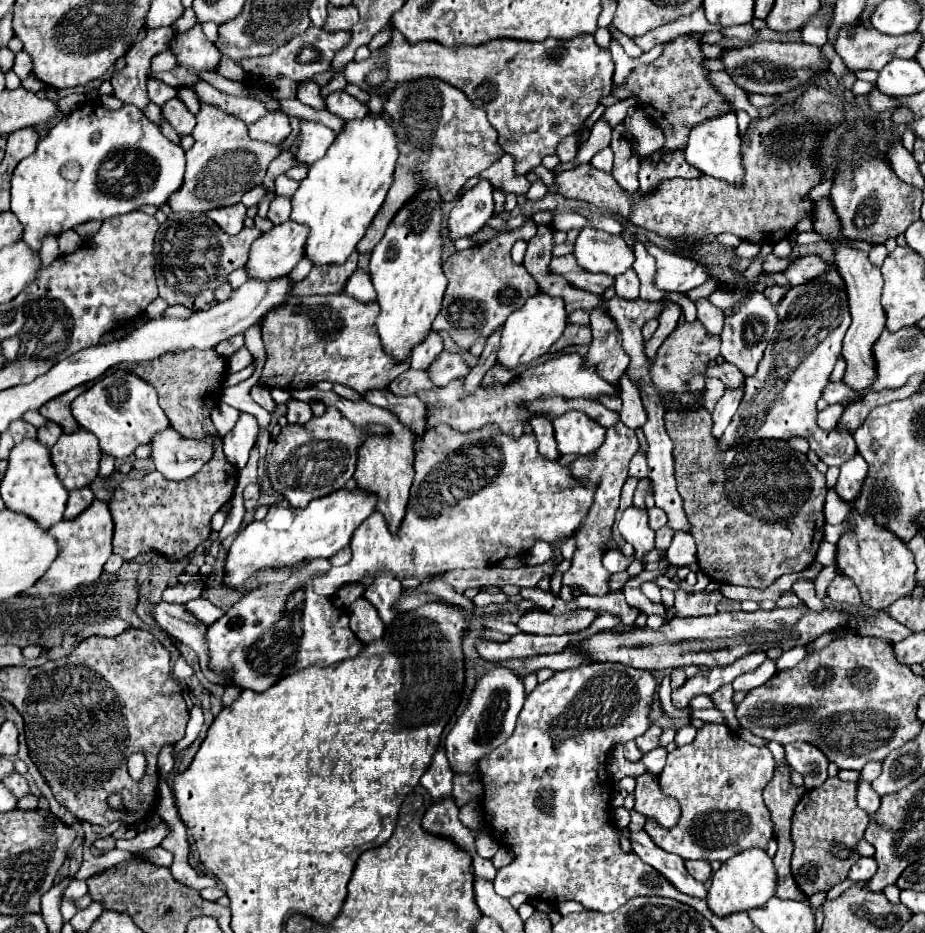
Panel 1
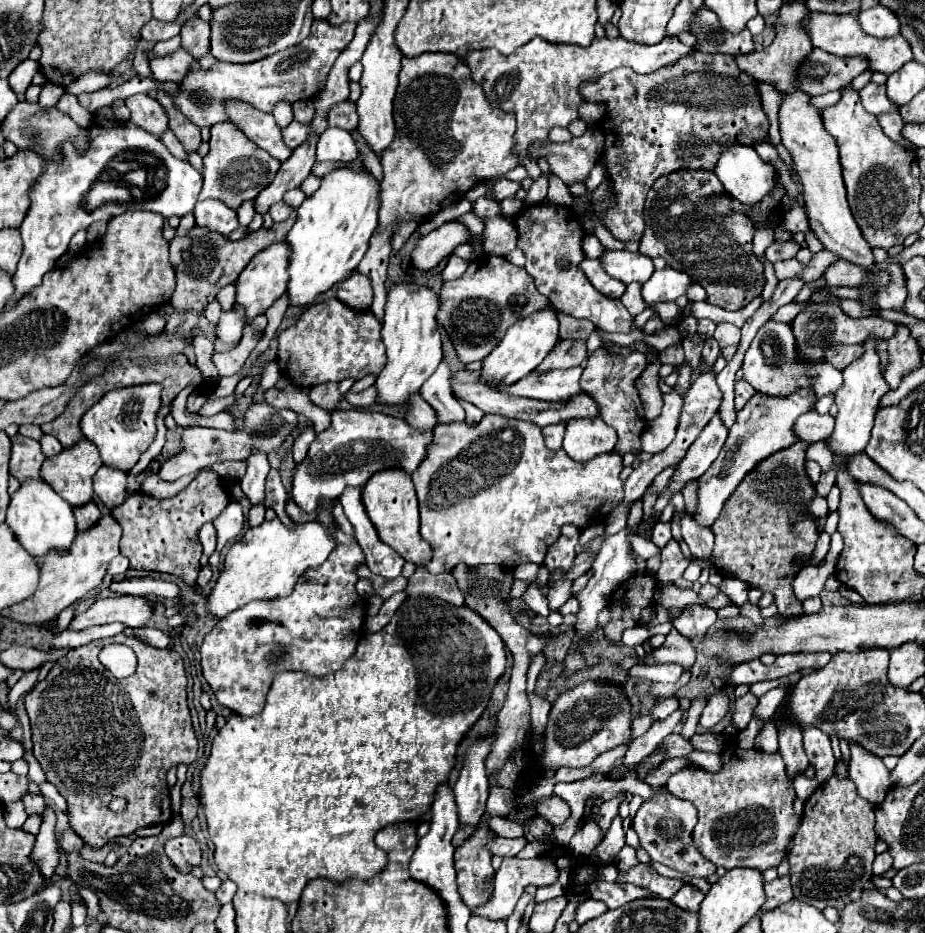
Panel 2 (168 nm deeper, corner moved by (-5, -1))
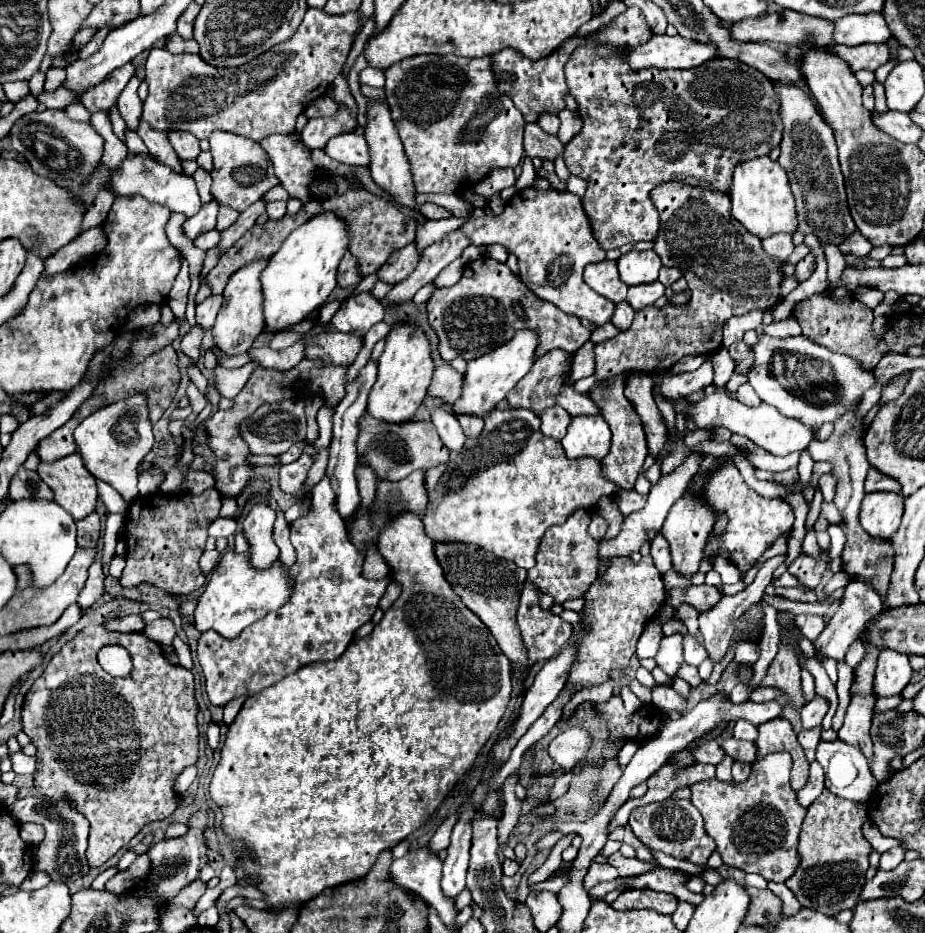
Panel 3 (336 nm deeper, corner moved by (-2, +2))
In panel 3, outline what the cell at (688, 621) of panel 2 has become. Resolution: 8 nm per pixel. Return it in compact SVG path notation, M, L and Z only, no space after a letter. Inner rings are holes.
M684 633L684 661L688 665L698 667L706 657L708 657L708 653L706 653L704 645L698 641L698 637L692 633Z

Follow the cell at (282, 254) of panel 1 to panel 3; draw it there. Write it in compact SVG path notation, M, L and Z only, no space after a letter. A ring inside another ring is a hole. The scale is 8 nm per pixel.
M256 259L250 265L238 269L226 289L224 289L224 305L222 305L222 313L218 313L218 319L214 323L212 335L216 341L216 347L220 347L222 351L226 351L228 355L238 355L250 349L250 345L254 343L254 339L258 337L258 333L264 327L264 293L262 293L262 283L260 283L260 273L266 269L268 259Z

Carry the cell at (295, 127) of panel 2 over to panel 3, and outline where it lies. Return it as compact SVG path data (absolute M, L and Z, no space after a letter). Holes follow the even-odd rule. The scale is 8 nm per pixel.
M340 107L338 117L318 117L318 119L310 119L304 127L304 131L300 133L300 139L306 147L310 149L324 149L326 141L338 133L346 133L346 131L354 131L356 127L356 119L344 109Z

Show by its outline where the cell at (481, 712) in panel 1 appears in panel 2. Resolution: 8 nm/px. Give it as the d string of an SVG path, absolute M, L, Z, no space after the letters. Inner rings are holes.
M495 736L477 740L465 756L461 776L453 788L457 816L459 816L459 828L477 826L485 812L487 788L489 788L489 780L485 774L485 758L489 754L493 740L495 740Z

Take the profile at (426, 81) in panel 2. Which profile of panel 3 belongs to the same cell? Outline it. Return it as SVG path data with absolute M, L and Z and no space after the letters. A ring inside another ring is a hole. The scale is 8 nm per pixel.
M414 55L386 71L386 101L392 111L398 135L402 139L406 157L410 161L410 173L414 189L420 193L458 193L466 185L472 189L492 169L520 165L524 117L506 95L498 95L494 89L494 77L490 73L488 57L466 59L456 55Z

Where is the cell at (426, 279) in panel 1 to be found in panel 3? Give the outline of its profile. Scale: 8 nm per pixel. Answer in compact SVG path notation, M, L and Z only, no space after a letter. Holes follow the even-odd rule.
M398 321L386 335L386 349L378 359L378 379L368 397L368 413L388 423L410 421L426 397L428 385L434 375L430 357L430 337L410 321Z

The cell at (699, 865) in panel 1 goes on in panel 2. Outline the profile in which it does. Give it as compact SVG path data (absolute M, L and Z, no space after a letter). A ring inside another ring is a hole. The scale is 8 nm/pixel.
M657 794L653 800L643 802L633 818L633 830L637 832L645 852L659 864L665 864L689 878L711 878L715 874L715 864L705 860L697 848L693 848L693 828L697 824L697 808L685 800L671 794Z

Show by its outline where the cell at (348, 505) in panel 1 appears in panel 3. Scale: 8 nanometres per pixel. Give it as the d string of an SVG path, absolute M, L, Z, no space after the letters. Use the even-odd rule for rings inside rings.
M228 549L222 555L216 569L212 571L206 589L198 599L194 625L200 633L214 629L224 637L234 639L248 625L266 617L266 613L278 611L290 597L292 589L294 589L294 577L290 575L290 567L284 567L280 559L276 559L266 569L258 569L250 563L250 551L234 553L234 549Z

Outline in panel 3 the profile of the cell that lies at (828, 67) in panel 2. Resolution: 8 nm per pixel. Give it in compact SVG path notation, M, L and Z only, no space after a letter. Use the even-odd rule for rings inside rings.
M828 45L828 51L842 61L846 61L852 69L852 73L866 69L866 71L876 71L880 65L884 65L890 59L890 49L888 45Z

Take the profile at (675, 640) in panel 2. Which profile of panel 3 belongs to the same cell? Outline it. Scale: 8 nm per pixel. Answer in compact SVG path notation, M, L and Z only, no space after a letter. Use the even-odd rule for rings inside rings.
M684 663L684 665L680 667L678 677L686 679L692 687L696 687L696 685L700 685L700 683L702 683L702 679L700 679L700 675L698 675L698 669L696 669L696 667L692 667L692 665L688 665L688 663Z

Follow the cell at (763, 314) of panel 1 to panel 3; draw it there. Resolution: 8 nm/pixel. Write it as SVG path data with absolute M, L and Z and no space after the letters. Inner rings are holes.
M760 331L758 343L752 347L752 353L754 353L754 365L748 371L748 381L756 389L758 397L764 403L774 405L782 415L798 417L800 421L804 421L810 427L822 425L826 421L836 421L838 415L842 415L848 407L852 407L864 395L864 391L874 385L872 371L862 369L862 365L858 365L854 359L850 359L846 355L832 353L832 351L824 349L822 345L816 345L814 341L806 339L804 335L780 339L780 337L770 337Z

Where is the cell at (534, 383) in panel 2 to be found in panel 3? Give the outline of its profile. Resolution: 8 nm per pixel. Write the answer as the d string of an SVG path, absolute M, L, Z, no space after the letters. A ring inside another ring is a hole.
M568 383L562 385L558 397L554 397L554 403L564 407L572 417L576 417L576 415L596 415L598 413L596 403L588 395L576 393Z

